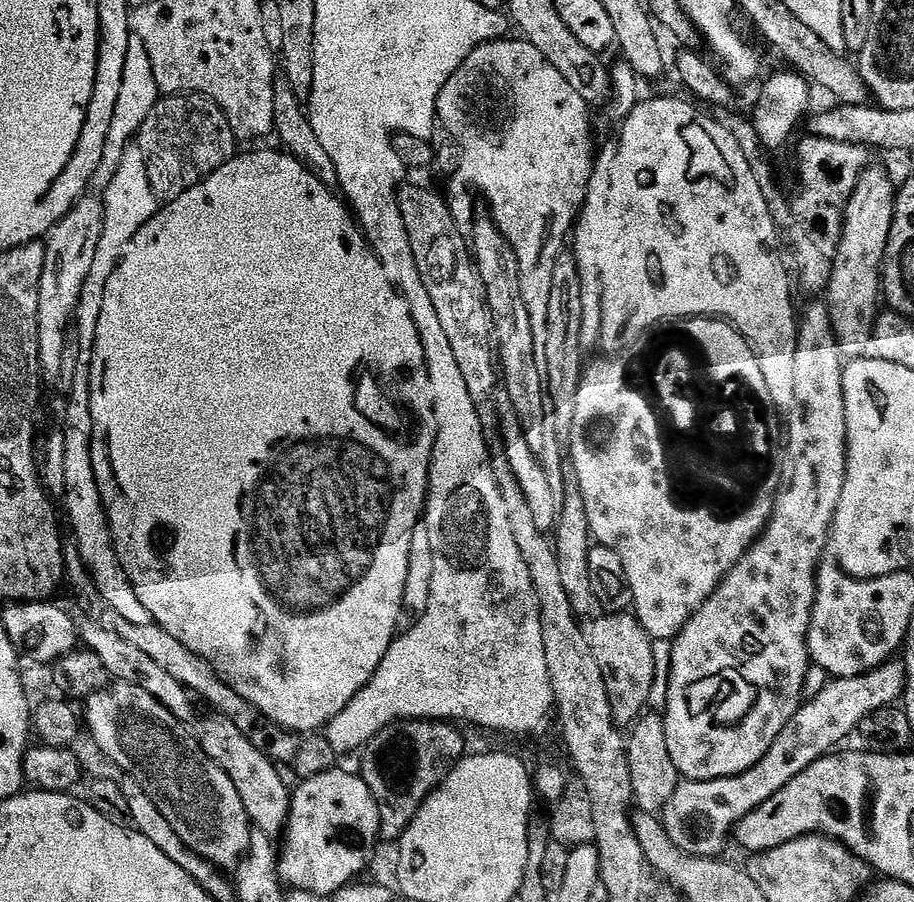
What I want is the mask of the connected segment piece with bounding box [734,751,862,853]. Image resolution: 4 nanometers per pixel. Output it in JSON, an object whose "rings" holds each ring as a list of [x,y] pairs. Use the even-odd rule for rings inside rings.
{"rings":[[[830,752],[816,759],[769,800],[741,819],[734,828],[737,842],[750,852],[767,853],[781,844],[791,843],[800,837],[815,833],[812,832],[814,830],[822,830],[824,832],[821,833],[834,840],[842,839],[845,830],[842,830],[842,821],[838,816],[832,814],[833,798],[830,790],[834,790],[834,786],[838,786],[848,774],[855,774],[862,767],[862,762],[852,754],[839,752]],[[816,798],[824,800],[816,802]],[[818,804],[823,804],[823,808]]]}

